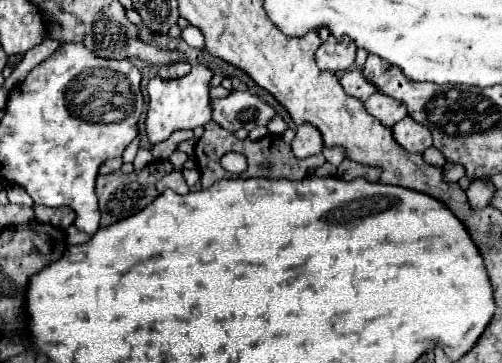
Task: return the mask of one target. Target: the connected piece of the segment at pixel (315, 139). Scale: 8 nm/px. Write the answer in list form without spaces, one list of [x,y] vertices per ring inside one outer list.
[[[302,124],[298,126],[296,130],[296,138],[292,142],[292,152],[298,160],[304,160],[308,156],[314,156],[314,154],[320,154],[324,150],[324,144],[322,144],[322,136],[320,132],[310,126],[310,124]]]

